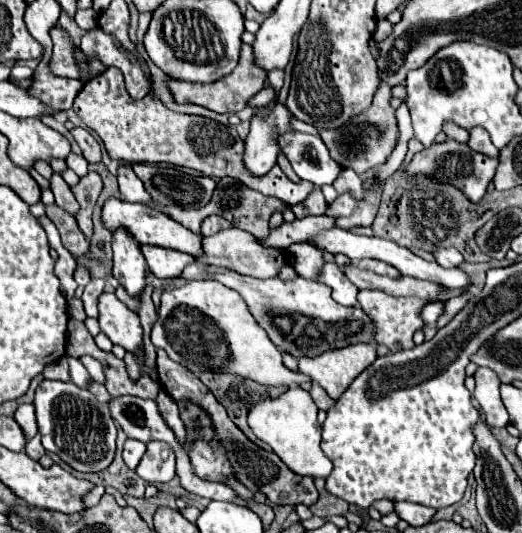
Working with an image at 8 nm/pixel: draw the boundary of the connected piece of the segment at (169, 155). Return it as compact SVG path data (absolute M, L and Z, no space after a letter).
M108 67L101 77L83 85L79 95L75 97L73 111L83 119L83 123L89 129L93 129L101 137L109 157L127 165L171 163L201 171L203 175L215 179L233 177L241 181L245 187L255 189L263 195L277 197L289 205L305 201L307 195L317 189L313 183L307 181L289 181L285 173L279 169L279 165L275 165L273 171L267 173L263 179L251 179L251 175L247 177L247 171L243 171L243 141L237 135L235 127L221 125L205 117L173 113L165 109L161 101L153 99L153 95L135 101L129 96L124 77L116 67Z

